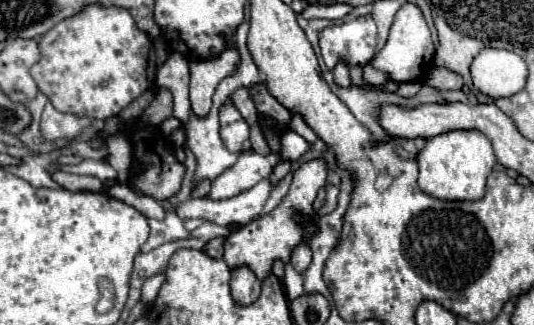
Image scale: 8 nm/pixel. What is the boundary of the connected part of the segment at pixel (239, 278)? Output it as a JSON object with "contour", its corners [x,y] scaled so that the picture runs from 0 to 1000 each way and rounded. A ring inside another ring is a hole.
{"contour":[[[461,822],[433,831],[433,908],[453,945],[464,945],[464,932],[476,932],[483,920],[483,883],[487,877],[479,846],[468,840]]]}

